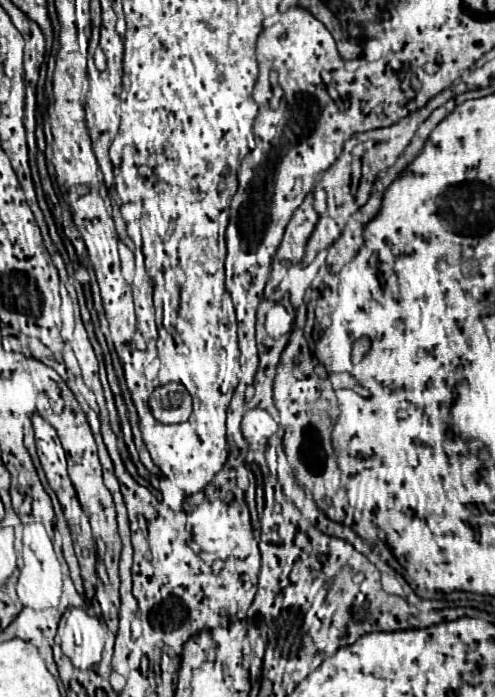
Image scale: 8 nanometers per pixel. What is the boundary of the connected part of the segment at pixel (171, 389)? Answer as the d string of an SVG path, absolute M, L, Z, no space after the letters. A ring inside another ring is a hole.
M181 383L155 387L149 397L151 415L159 423L183 423L191 415L191 395Z

